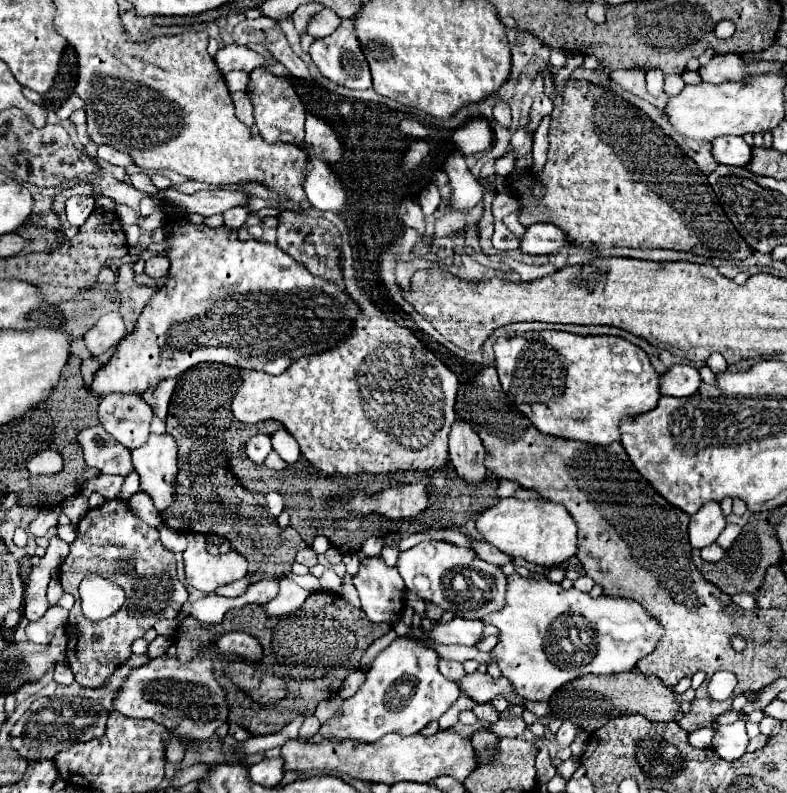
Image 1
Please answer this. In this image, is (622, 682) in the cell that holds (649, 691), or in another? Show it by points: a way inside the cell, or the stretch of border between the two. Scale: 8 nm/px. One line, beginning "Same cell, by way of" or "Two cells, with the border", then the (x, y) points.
Same cell, by way of (636, 689)

